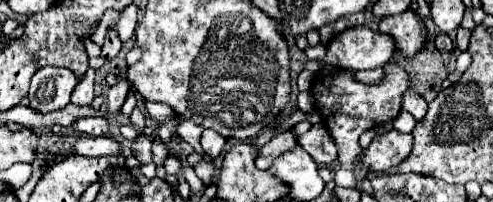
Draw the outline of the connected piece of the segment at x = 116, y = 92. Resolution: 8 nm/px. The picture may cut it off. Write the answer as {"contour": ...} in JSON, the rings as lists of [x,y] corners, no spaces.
{"contour":[[[119,74],[119,82],[115,86],[111,86],[109,92],[107,92],[107,110],[109,110],[109,114],[117,114],[121,110],[125,98],[127,98],[127,92],[129,92],[129,82],[127,82],[125,76]]]}

